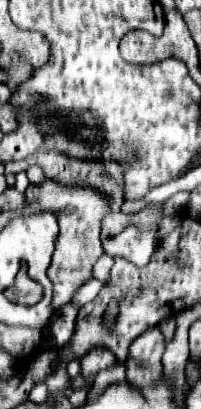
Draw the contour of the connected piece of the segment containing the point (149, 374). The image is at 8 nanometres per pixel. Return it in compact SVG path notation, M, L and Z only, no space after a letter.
M151 327L149 331L141 333L129 347L129 359L125 361L127 381L135 387L143 387L159 379L163 369L163 351L165 337L159 327Z

